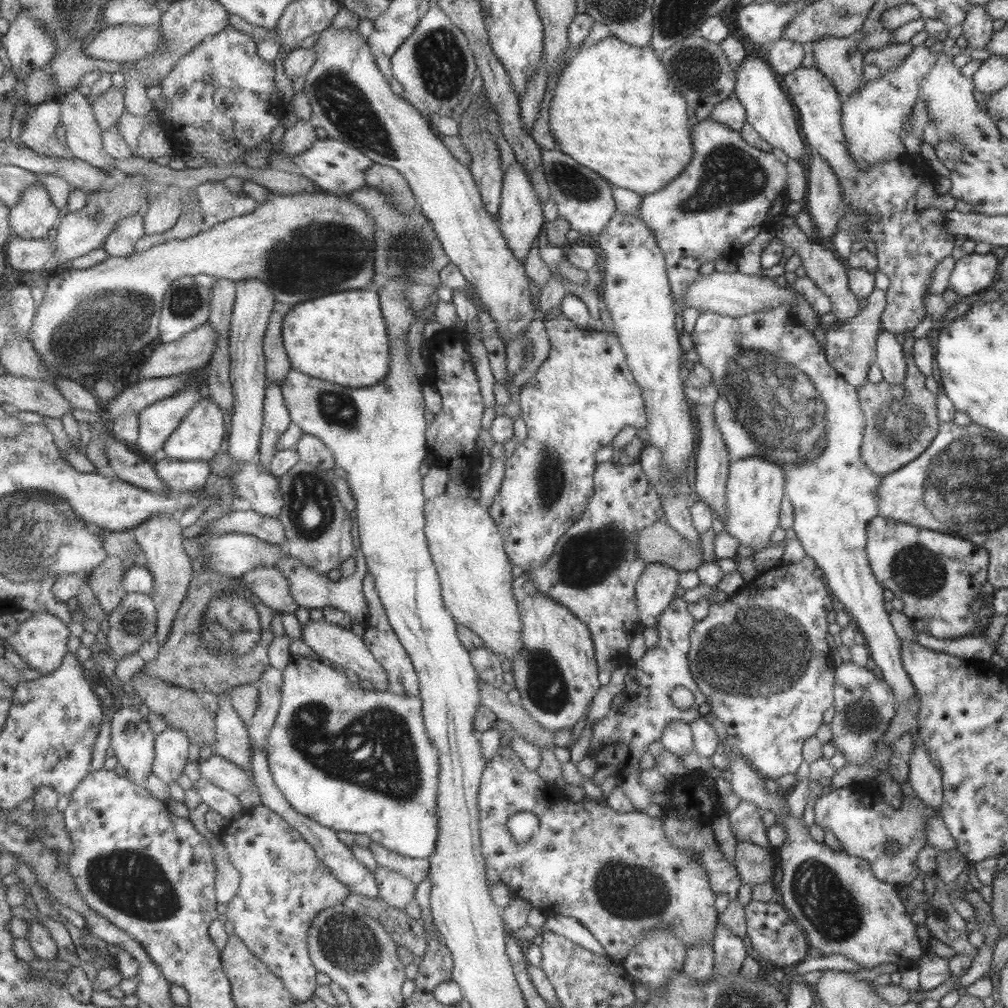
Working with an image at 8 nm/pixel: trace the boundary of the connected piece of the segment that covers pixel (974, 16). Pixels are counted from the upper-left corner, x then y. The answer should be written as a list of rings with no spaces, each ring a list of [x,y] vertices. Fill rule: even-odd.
[[[984,5],[969,6],[965,18],[961,24],[961,36],[966,39],[968,46],[977,48],[977,50],[985,49],[993,28],[991,26],[992,19],[985,13]]]

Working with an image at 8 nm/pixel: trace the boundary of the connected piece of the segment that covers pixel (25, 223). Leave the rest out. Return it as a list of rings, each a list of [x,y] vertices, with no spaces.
[[[33,183],[11,209],[10,226],[21,238],[48,239],[49,232],[61,224],[63,216],[59,214],[61,209],[53,202],[45,185]]]

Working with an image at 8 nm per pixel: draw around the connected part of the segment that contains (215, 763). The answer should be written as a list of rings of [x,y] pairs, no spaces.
[[[215,753],[199,762],[199,770],[201,776],[237,796],[251,787],[251,778],[241,766]]]

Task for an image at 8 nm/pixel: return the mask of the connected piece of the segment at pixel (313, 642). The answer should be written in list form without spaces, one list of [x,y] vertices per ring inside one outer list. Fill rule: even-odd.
[[[321,619],[309,620],[307,622],[303,627],[303,638],[305,638],[304,641],[315,650],[319,657],[324,657],[329,661],[335,662],[335,664],[340,664],[347,670],[353,670],[360,679],[373,681],[373,685],[375,685],[375,690],[377,691],[389,691],[388,671],[383,668],[383,664],[371,652],[363,636],[357,636],[349,628]]]

